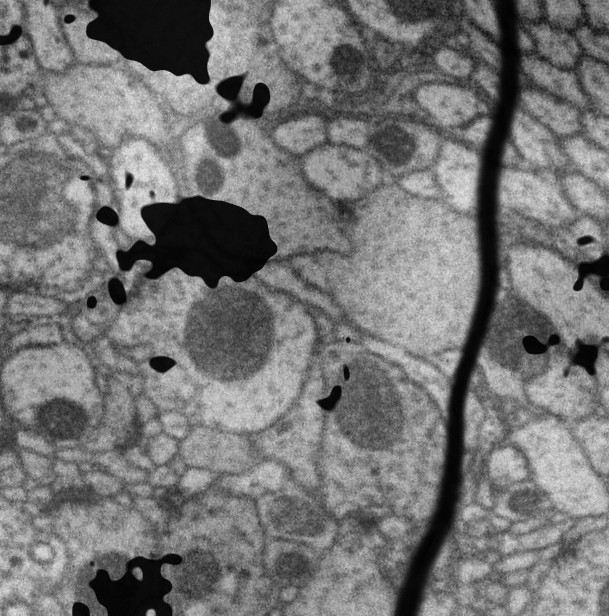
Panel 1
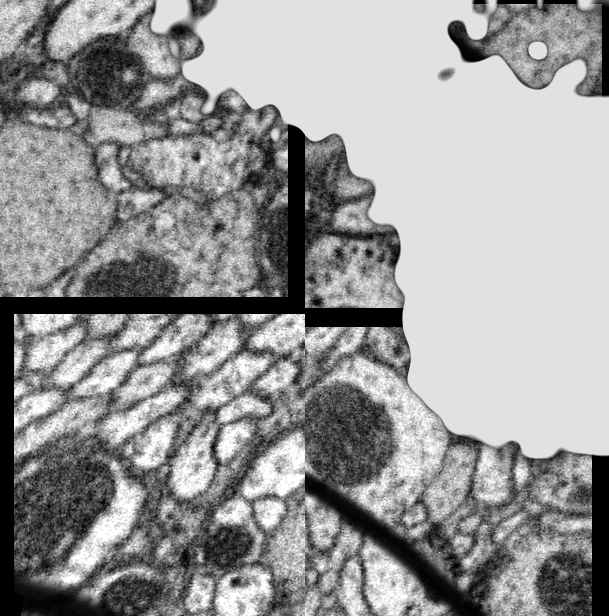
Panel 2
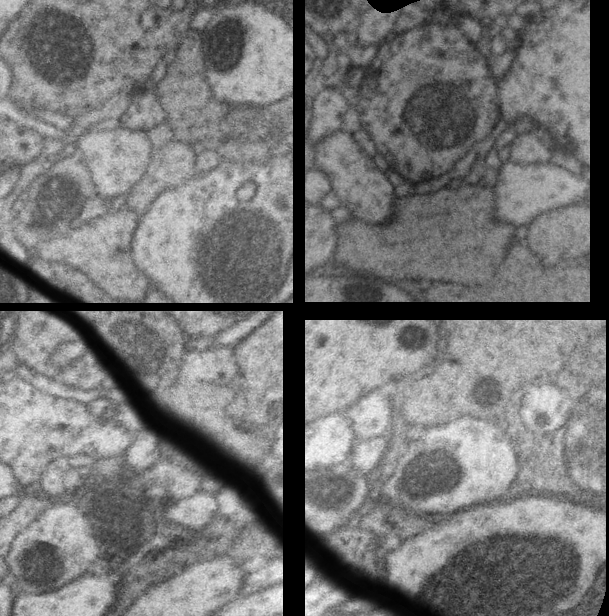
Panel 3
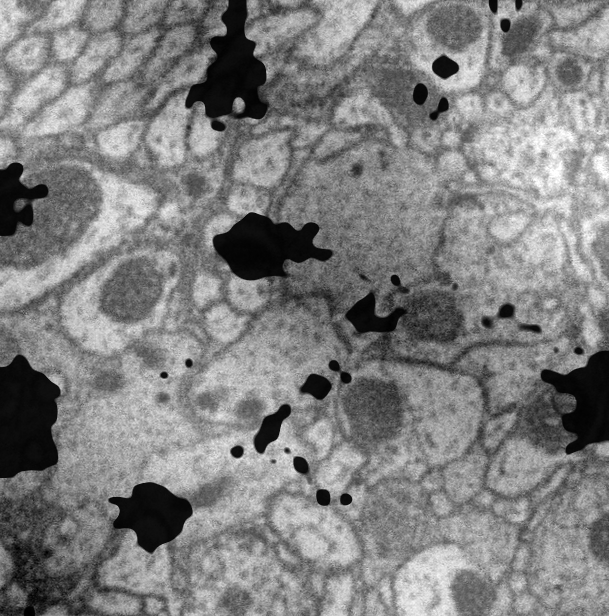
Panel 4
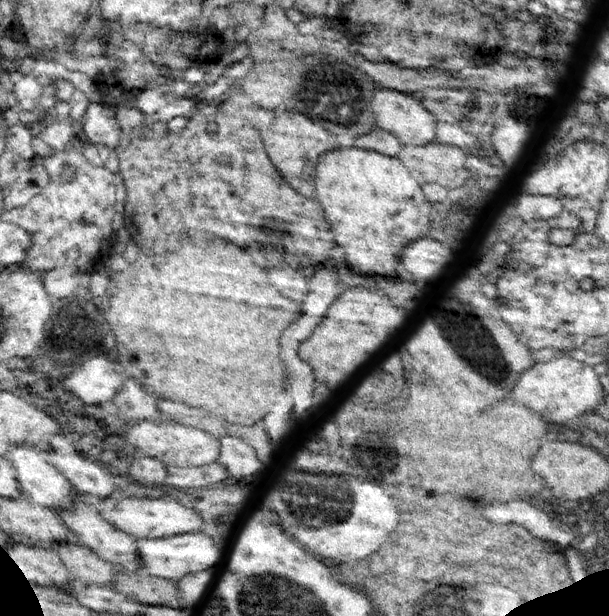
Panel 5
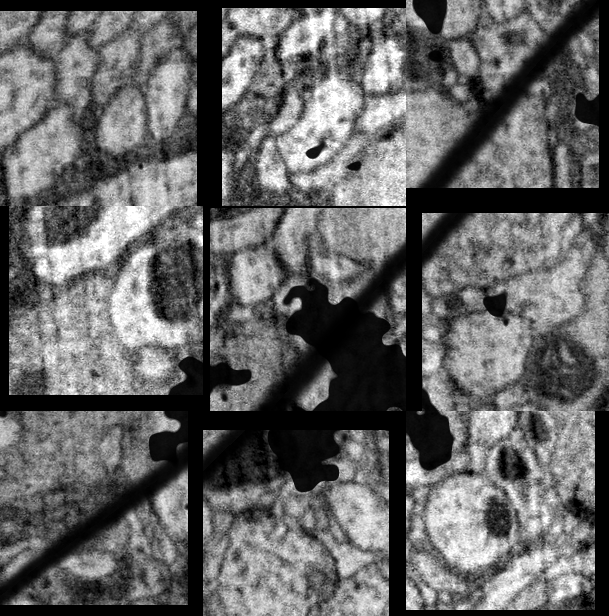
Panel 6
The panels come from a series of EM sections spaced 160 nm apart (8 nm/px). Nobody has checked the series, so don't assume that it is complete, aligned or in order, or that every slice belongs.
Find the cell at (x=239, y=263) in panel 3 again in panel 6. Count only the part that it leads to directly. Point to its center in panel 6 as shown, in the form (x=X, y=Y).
(x=487, y=349)

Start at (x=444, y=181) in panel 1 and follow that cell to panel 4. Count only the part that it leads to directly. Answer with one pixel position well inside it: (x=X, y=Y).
(x=263, y=161)

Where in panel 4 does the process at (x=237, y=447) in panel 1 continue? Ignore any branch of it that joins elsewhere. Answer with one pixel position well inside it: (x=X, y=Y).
(x=462, y=480)

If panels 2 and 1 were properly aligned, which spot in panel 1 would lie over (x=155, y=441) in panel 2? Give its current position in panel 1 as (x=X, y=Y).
(x=490, y=73)

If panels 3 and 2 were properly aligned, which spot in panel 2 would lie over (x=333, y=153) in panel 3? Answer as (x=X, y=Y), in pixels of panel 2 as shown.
(x=306, y=502)

